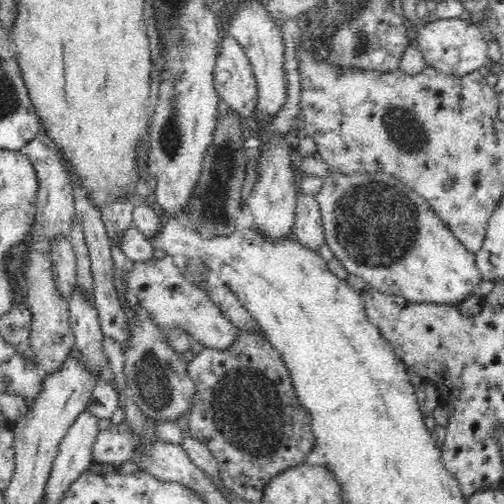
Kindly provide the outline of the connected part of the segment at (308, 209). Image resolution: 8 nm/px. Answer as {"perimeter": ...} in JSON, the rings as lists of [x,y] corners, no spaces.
{"perimeter":[[[303,192],[297,195],[291,236],[310,250],[319,250],[326,243],[319,202],[312,195]]]}

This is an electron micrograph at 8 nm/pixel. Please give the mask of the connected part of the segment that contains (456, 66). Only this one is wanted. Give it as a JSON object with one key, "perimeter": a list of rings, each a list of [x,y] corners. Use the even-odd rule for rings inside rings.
{"perimeter":[[[440,18],[418,27],[416,46],[422,51],[425,63],[447,75],[461,77],[478,70],[488,58],[487,44],[482,39],[482,29],[471,19]]]}

